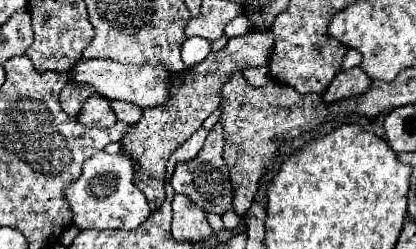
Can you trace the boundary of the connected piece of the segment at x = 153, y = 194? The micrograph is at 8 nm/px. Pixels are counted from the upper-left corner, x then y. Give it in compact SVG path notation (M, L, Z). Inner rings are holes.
M254 31L248 35L232 37L222 51L212 51L212 55L208 55L202 63L192 67L192 71L184 73L182 81L172 83L172 103L144 111L140 123L130 127L128 139L122 139L120 143L124 151L128 151L128 155L136 157L136 161L142 163L140 175L136 175L136 185L146 195L148 203L152 203L152 209L158 209L164 203L164 197L166 197L164 195L164 171L166 171L166 161L172 155L172 151L180 143L190 139L192 133L200 129L202 121L218 109L220 89L232 77L232 73L242 67L266 65L272 45L274 45L274 39L270 31Z

